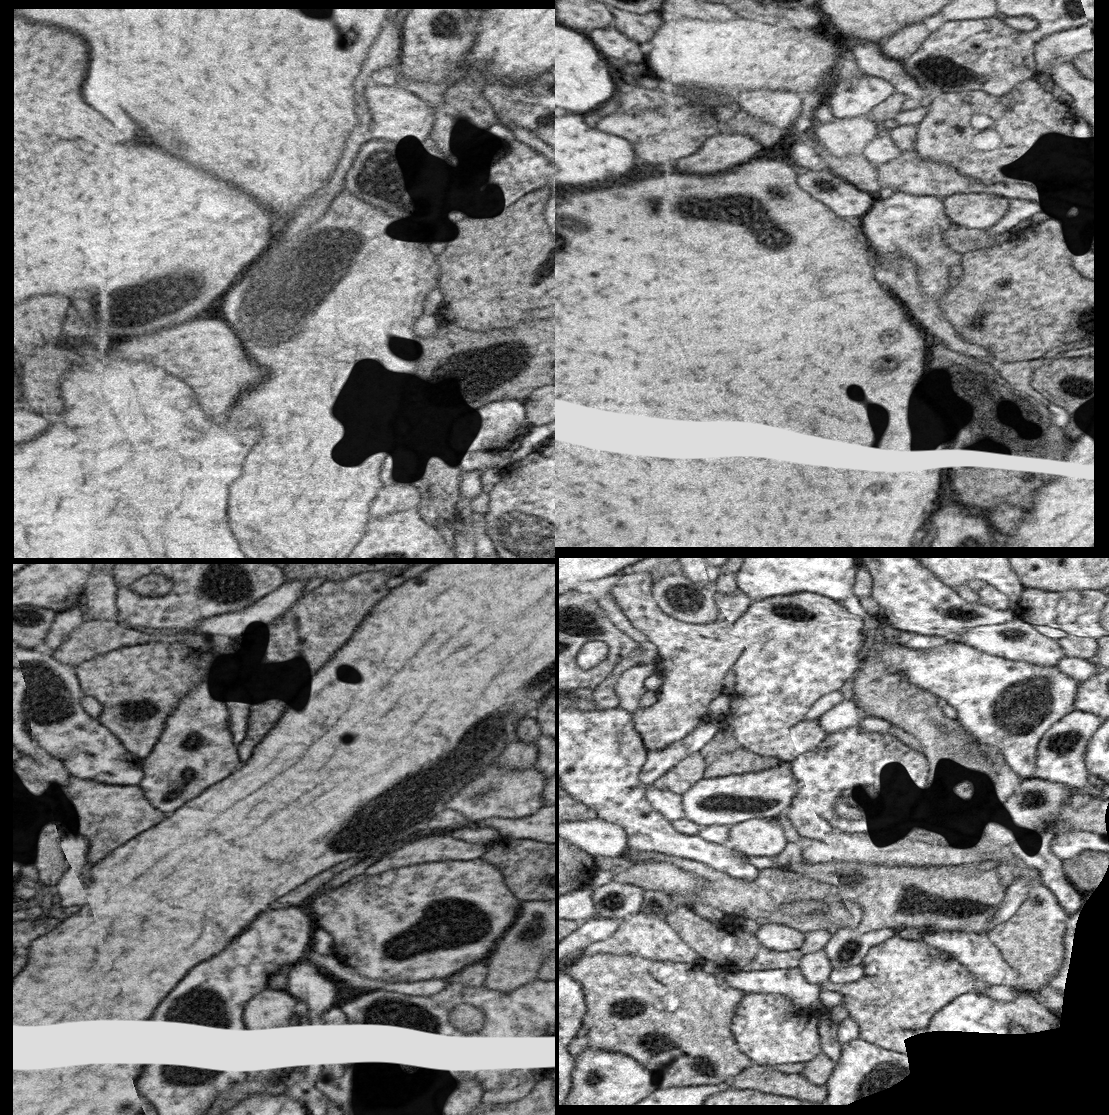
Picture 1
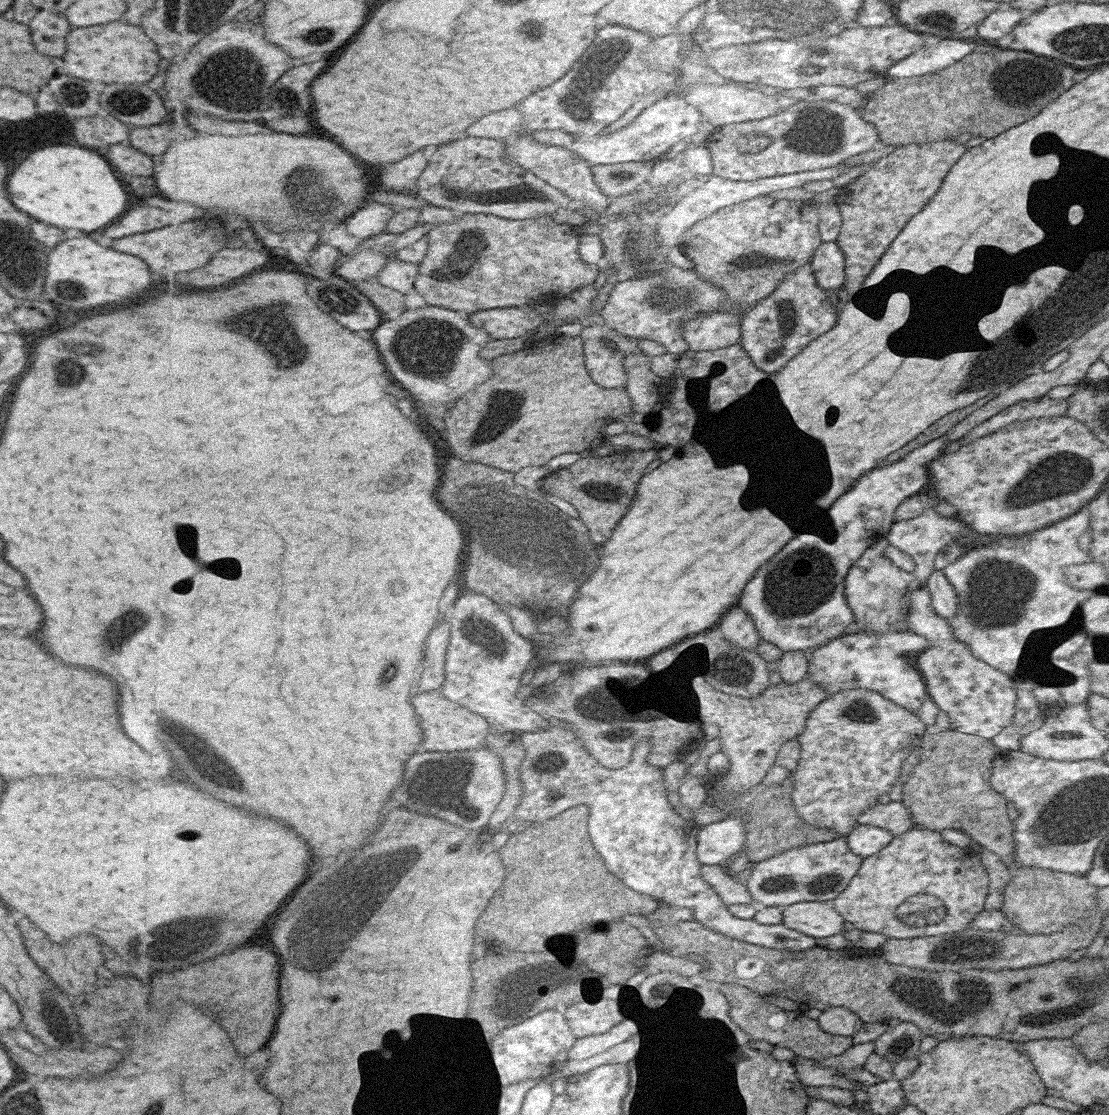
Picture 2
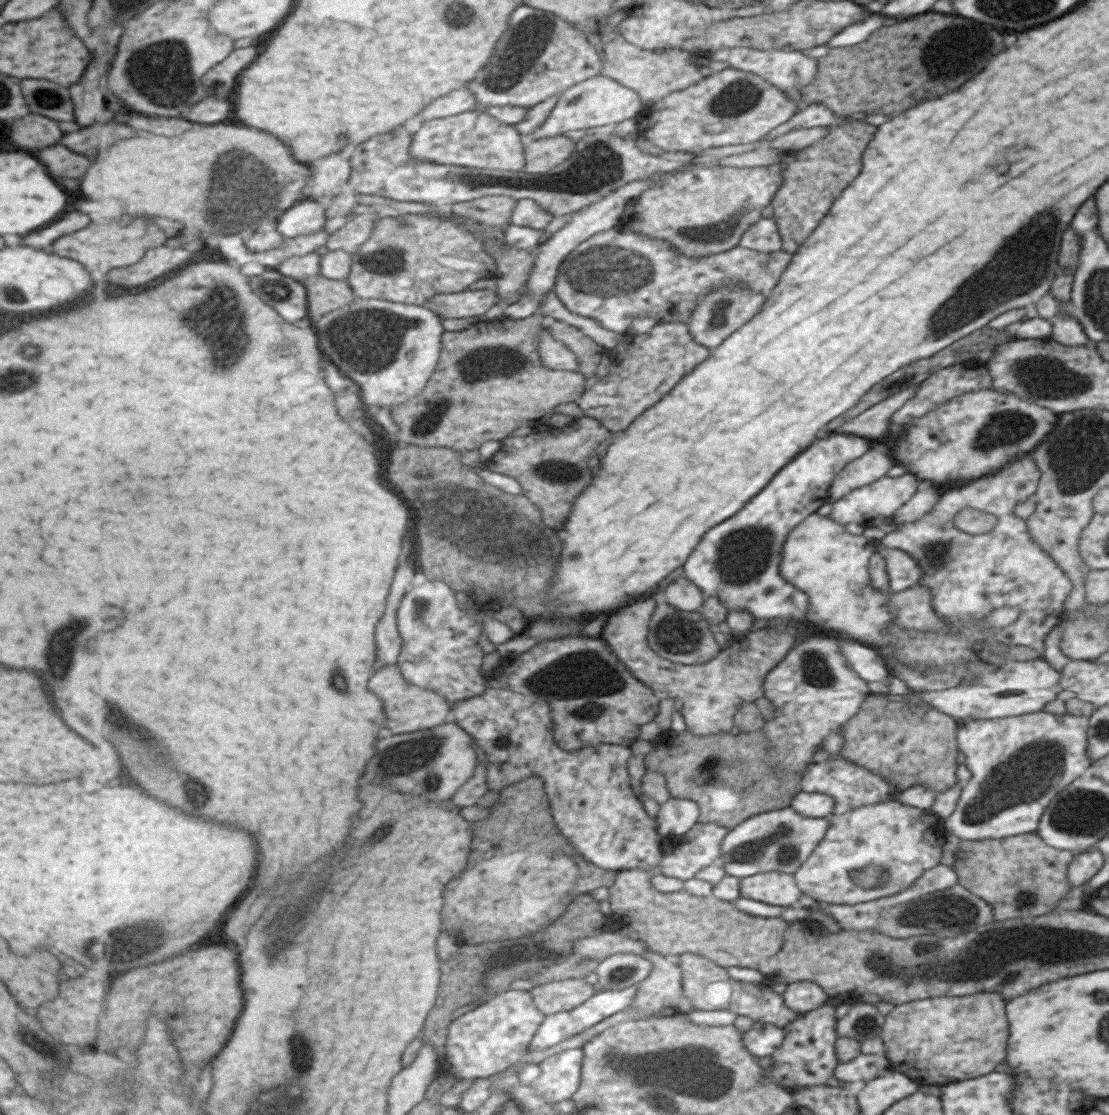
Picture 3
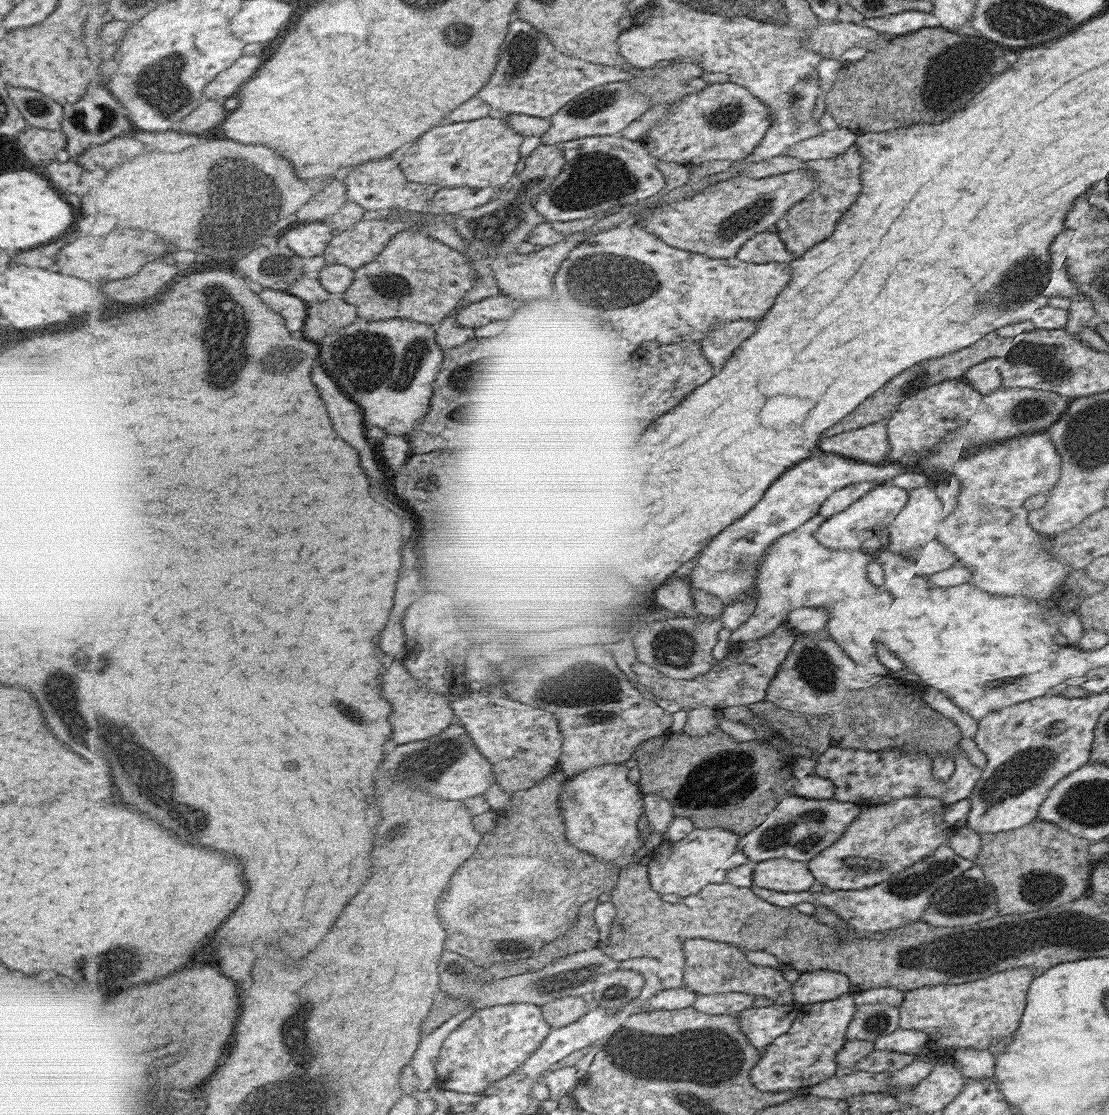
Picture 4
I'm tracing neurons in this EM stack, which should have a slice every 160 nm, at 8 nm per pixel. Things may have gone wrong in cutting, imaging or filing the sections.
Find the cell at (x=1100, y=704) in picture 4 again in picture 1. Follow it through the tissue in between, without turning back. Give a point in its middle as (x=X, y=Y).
(x=1008, y=706)

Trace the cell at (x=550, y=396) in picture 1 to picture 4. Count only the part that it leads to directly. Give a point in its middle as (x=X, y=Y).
(x=569, y=1010)

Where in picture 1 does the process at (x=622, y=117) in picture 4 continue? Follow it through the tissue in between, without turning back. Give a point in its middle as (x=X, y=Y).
(x=56, y=580)

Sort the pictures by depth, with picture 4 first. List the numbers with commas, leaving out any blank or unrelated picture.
4, 3, 2, 1

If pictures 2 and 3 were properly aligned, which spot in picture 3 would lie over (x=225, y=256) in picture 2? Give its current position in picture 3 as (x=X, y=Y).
(x=153, y=251)

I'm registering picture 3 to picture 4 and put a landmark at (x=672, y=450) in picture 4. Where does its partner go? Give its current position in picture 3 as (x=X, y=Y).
(x=679, y=437)

